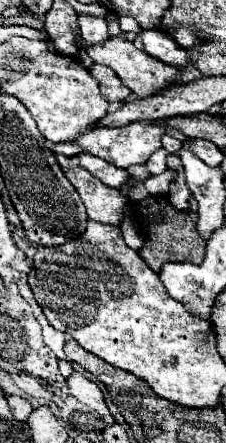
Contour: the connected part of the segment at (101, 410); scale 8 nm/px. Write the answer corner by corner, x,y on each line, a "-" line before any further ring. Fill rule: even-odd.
73,371
73,375
67,379
67,385
69,385
69,391
71,391
73,397
77,397
81,403
93,407
107,425
113,423
113,417
111,417
111,413
109,413
109,409
105,405
103,393
101,393
101,389
93,381
89,381
81,373

